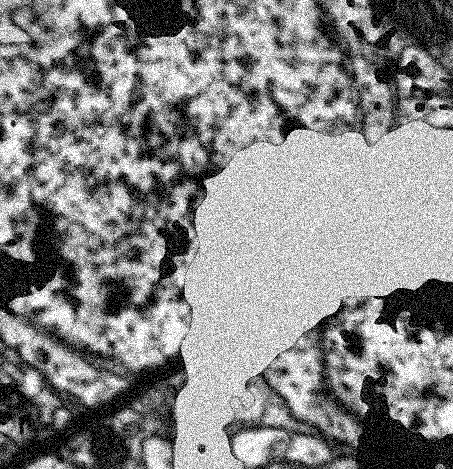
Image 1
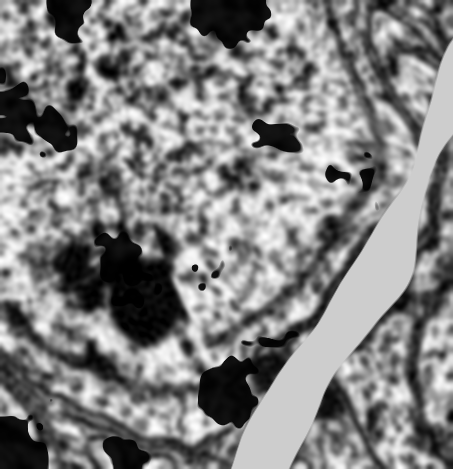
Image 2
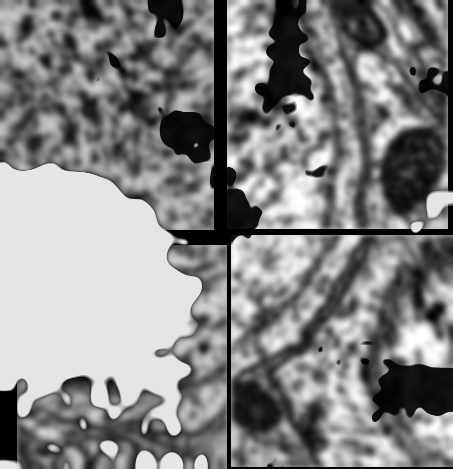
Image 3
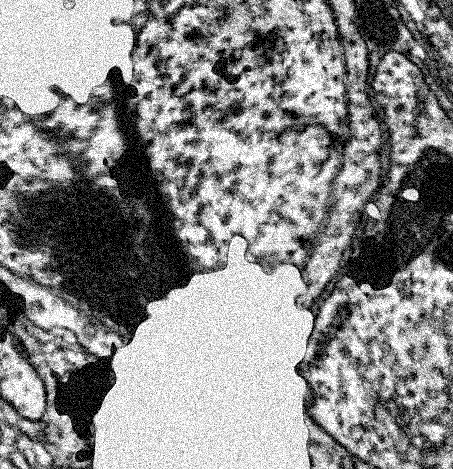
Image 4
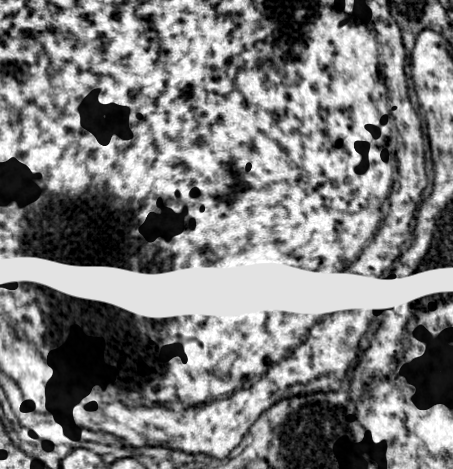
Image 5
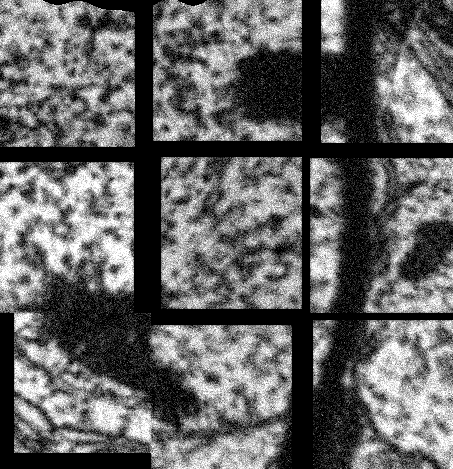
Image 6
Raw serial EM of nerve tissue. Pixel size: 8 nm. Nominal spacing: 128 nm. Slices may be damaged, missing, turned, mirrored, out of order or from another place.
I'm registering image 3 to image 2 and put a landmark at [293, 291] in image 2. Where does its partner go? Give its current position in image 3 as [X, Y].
[270, 317]

